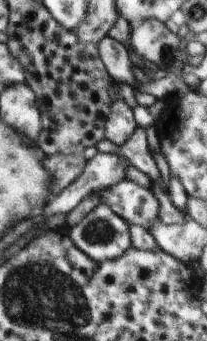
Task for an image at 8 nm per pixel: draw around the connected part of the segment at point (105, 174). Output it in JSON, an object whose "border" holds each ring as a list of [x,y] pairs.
{"border":[[[97,153],[87,160],[83,172],[61,193],[49,199],[41,214],[45,217],[69,214],[87,195],[98,193],[126,179],[128,160],[115,154]]]}

